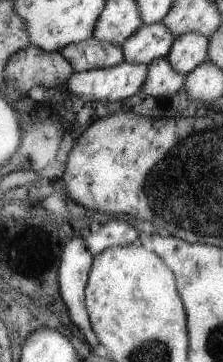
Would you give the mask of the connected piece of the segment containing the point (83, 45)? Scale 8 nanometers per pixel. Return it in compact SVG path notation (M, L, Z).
M93 37L65 46L59 53L71 63L75 72L115 67L123 61L119 45L97 41Z

